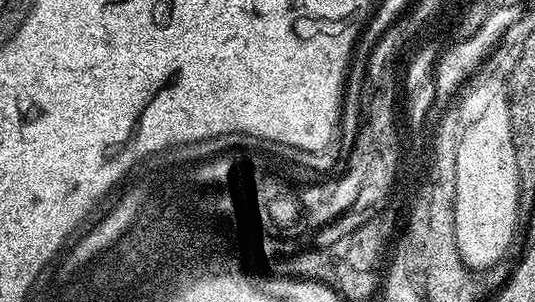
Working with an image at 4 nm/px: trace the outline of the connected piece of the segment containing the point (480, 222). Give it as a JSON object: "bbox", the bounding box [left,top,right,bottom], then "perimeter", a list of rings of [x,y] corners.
{"bbox":[451,100,516,270],"perimeter":[[[502,100],[496,102],[496,106],[488,106],[484,110],[484,118],[476,122],[476,126],[468,127],[468,138],[464,138],[464,146],[460,146],[460,182],[456,185],[456,197],[451,203],[454,212],[454,228],[456,229],[456,247],[462,256],[462,260],[471,270],[491,270],[499,266],[509,253],[508,243],[512,241],[512,214],[516,214],[516,162],[512,162],[512,142],[508,131],[508,106],[503,106]]]}

